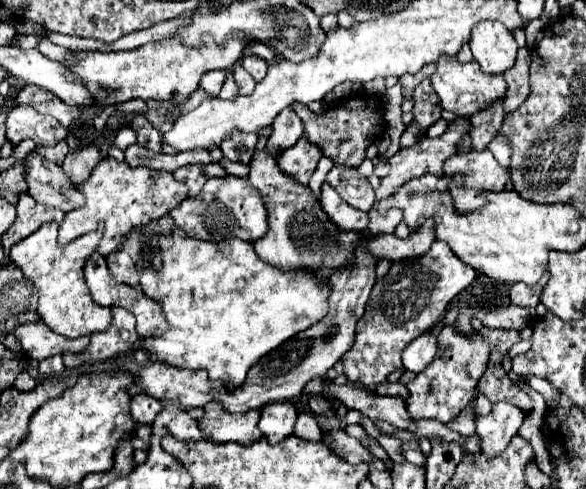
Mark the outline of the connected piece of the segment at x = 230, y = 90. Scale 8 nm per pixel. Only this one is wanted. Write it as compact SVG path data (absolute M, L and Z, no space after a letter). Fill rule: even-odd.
M226 71L226 80L221 93L219 93L219 97L221 99L233 99L233 97L237 97L237 85L233 81L233 73L231 71Z

